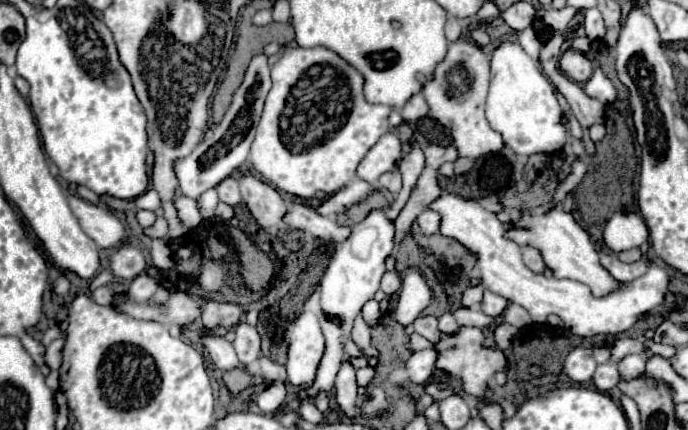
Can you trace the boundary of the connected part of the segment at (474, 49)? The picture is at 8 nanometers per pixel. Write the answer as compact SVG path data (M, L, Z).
M459 39L449 45L445 61L435 71L435 79L425 83L423 97L427 99L431 117L437 119L451 133L459 157L477 159L481 155L499 153L505 149L501 135L493 131L485 119L487 91L489 91L489 55L467 39Z

